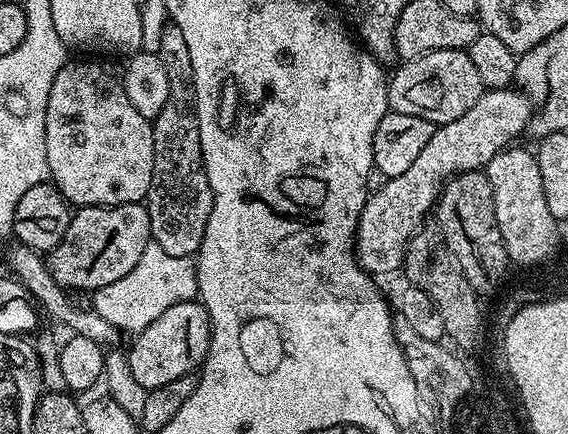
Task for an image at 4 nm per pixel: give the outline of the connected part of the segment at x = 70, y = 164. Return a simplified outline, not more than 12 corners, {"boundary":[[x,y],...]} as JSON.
{"boundary":[[99,59],[45,107],[47,171],[72,206],[142,202],[153,125]]}

